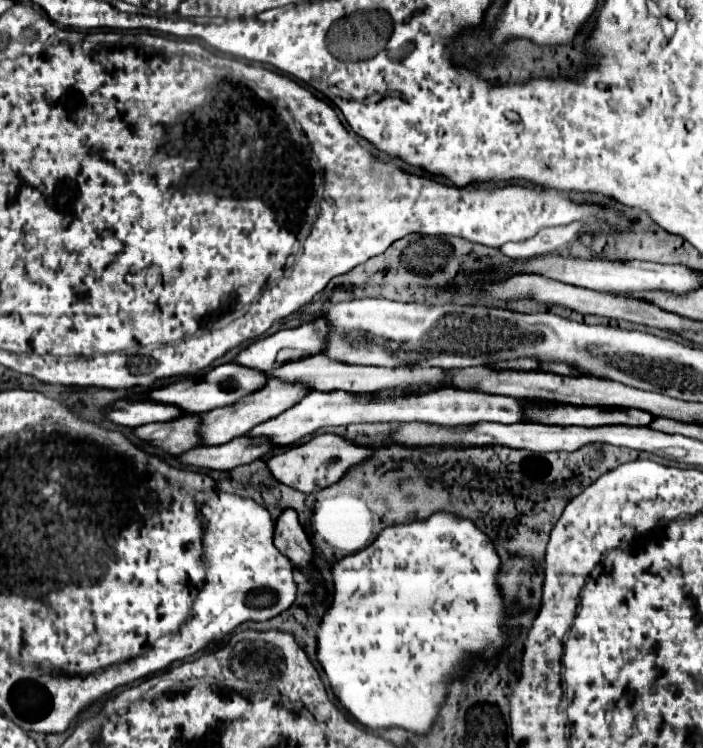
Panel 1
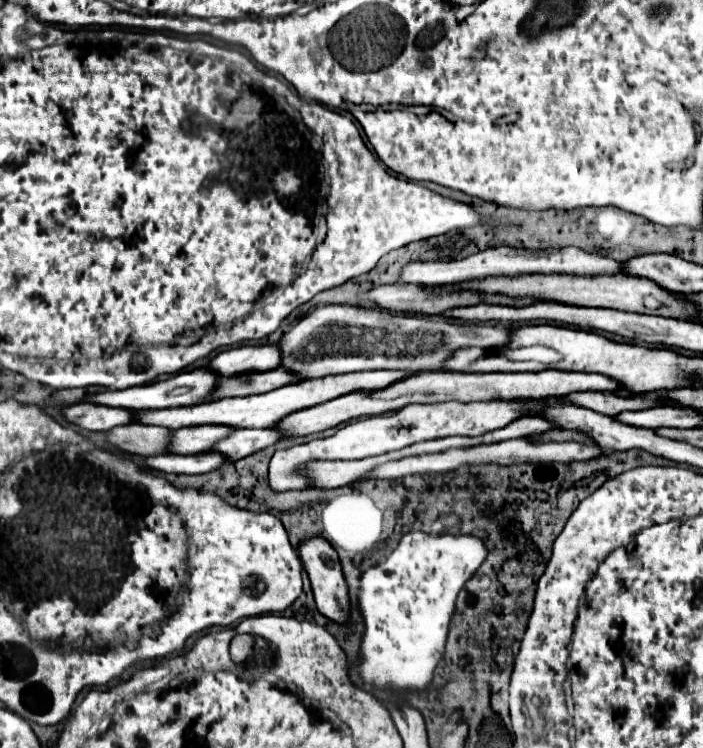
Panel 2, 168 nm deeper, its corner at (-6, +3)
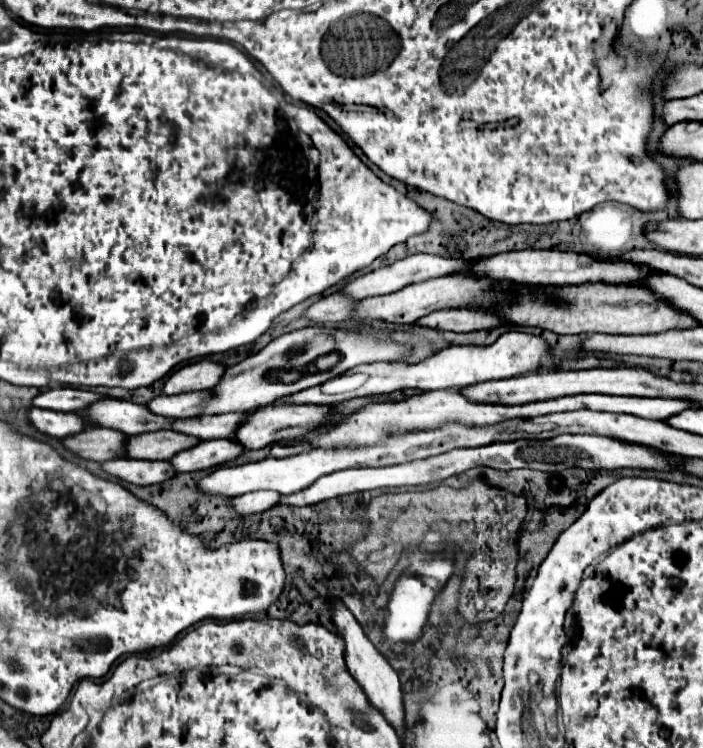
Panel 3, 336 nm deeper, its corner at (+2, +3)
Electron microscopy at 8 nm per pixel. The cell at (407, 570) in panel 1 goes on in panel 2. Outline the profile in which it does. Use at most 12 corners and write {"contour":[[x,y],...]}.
{"contour":[[408,531],[362,571],[364,685],[430,687],[476,535]]}

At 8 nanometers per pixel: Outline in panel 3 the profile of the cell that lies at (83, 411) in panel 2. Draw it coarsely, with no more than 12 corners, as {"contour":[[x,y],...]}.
{"contour":[[28,409],[28,421],[48,437],[68,437],[88,425],[78,413]]}

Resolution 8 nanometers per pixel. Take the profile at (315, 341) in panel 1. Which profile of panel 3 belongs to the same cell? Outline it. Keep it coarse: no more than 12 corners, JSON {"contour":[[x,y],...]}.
{"contour":[[192,363],[172,373],[164,395],[214,387],[224,367]]}

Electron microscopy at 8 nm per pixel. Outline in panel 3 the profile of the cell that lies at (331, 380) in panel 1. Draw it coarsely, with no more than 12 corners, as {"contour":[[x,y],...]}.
{"contour":[[210,391],[158,395],[146,407],[166,419],[198,417]]}

